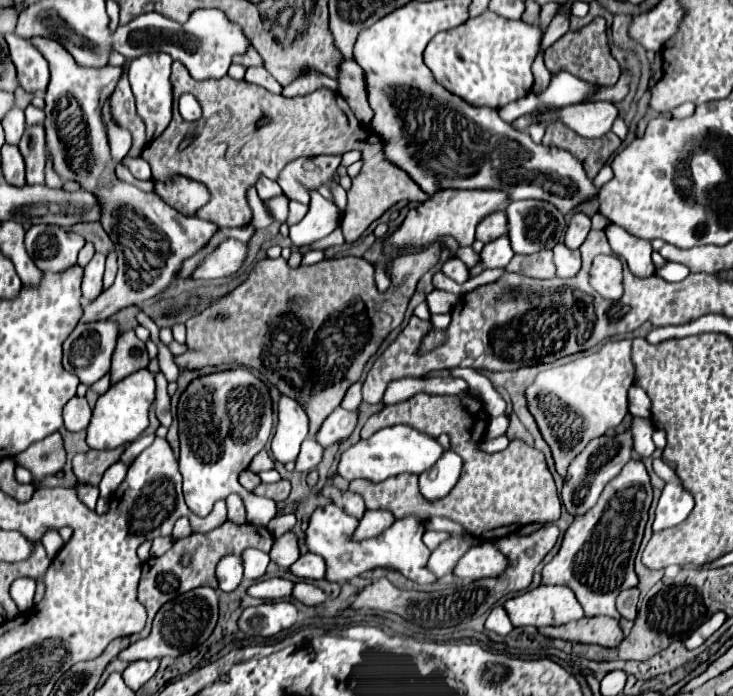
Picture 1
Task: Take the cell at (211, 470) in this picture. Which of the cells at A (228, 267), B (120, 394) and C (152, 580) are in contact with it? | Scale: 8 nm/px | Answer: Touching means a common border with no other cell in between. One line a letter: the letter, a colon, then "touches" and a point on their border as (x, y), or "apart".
A: apart
B: apart
C: touches (247, 522)

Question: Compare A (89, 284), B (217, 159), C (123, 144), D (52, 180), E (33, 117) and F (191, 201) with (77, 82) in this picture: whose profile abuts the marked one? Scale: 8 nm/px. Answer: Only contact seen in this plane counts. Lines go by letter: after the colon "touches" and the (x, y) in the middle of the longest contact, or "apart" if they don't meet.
A: touches (94, 298)
B: touches (208, 220)
C: touches (107, 134)
D: touches (53, 168)
E: touches (39, 123)
F: touches (171, 207)

